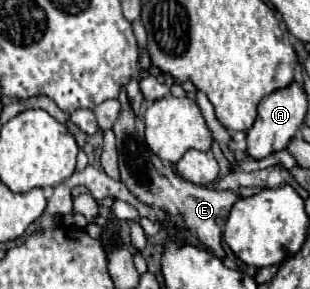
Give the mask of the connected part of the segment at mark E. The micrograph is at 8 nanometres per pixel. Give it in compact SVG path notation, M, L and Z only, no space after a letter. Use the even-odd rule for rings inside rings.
M131 103L123 105L117 123L113 125L113 133L117 137L121 181L127 185L127 189L145 205L155 205L171 217L181 215L187 227L197 233L201 243L213 249L213 253L219 259L225 259L225 251L221 247L221 231L229 217L231 205L239 199L239 195L233 191L215 191L203 185L187 183L185 179L177 177L177 173L171 167L165 167L163 161L149 151L143 135L143 121L139 121L139 117L133 113Z

